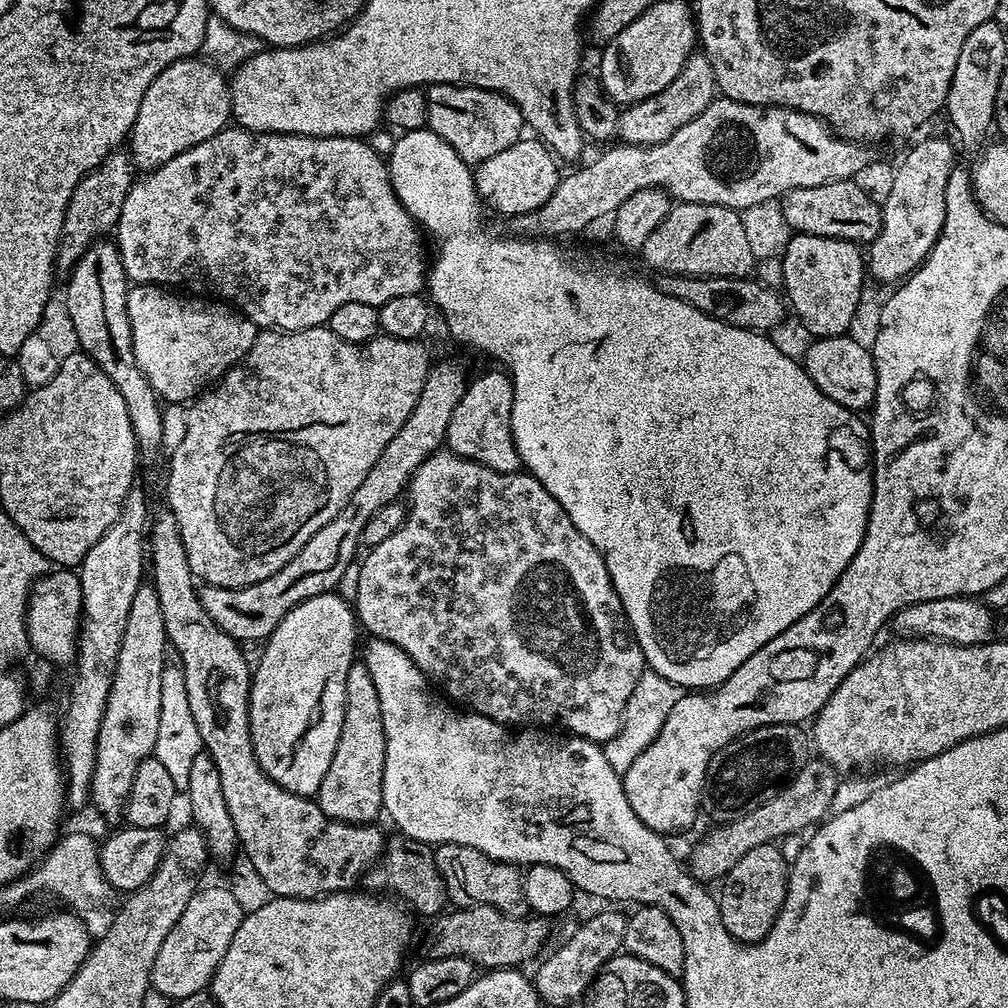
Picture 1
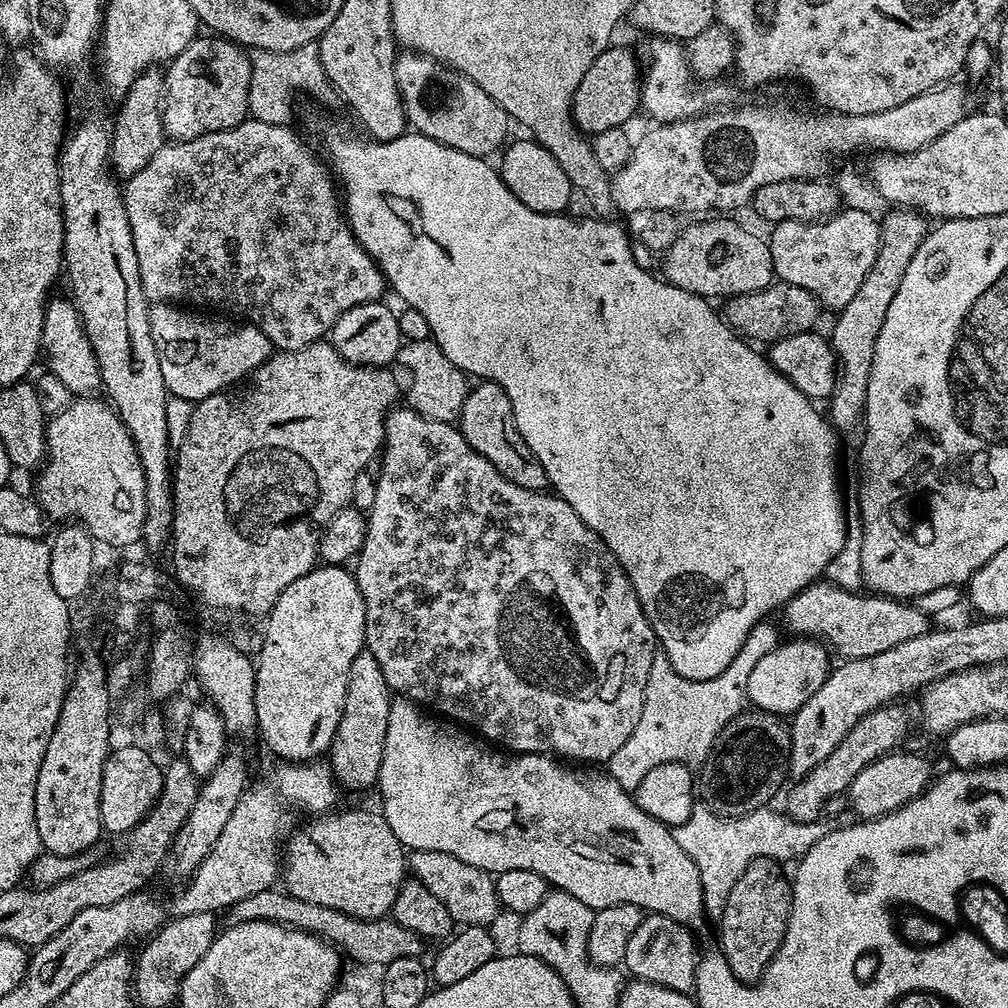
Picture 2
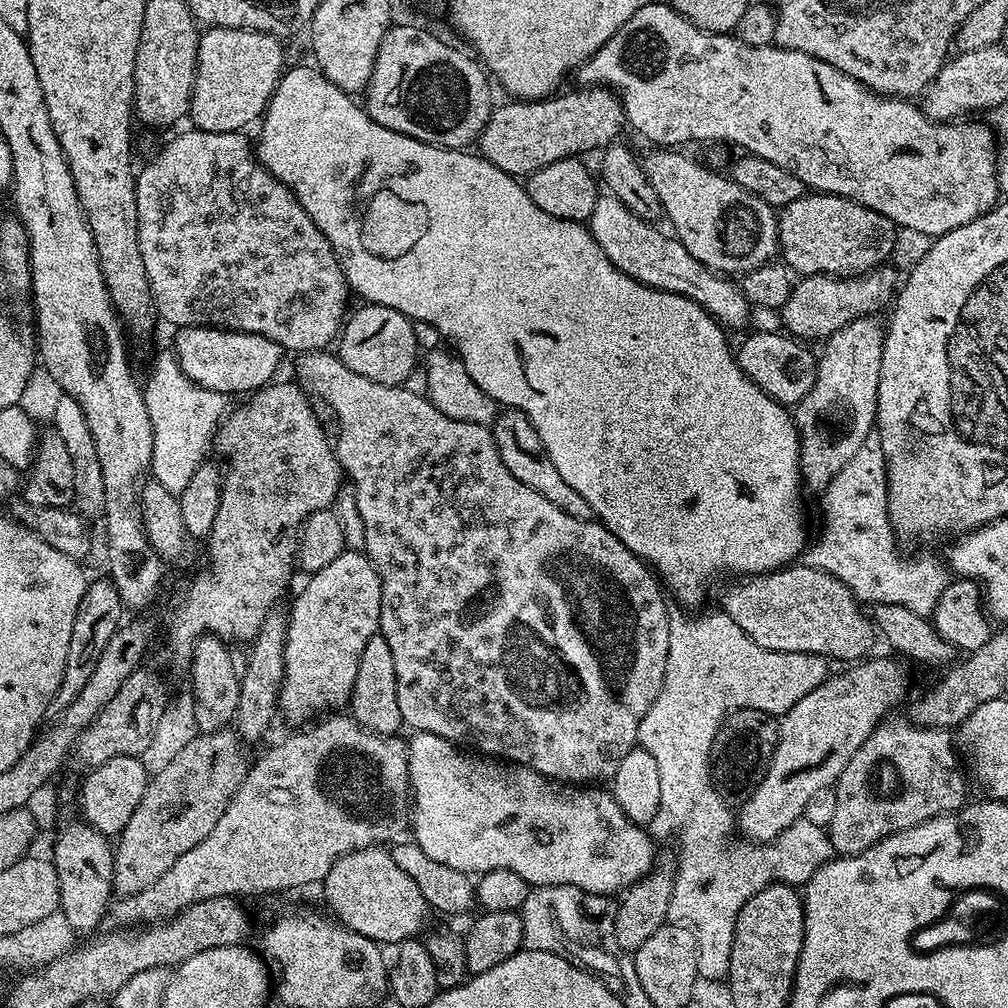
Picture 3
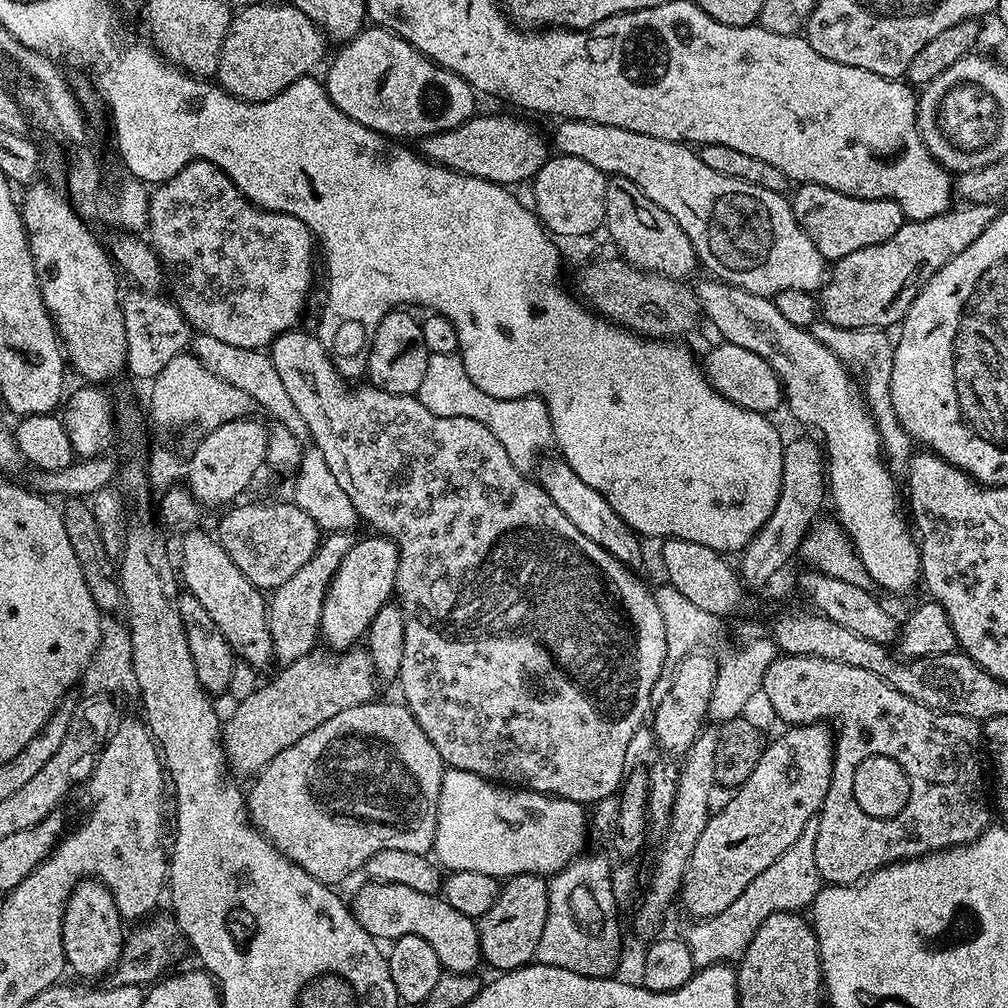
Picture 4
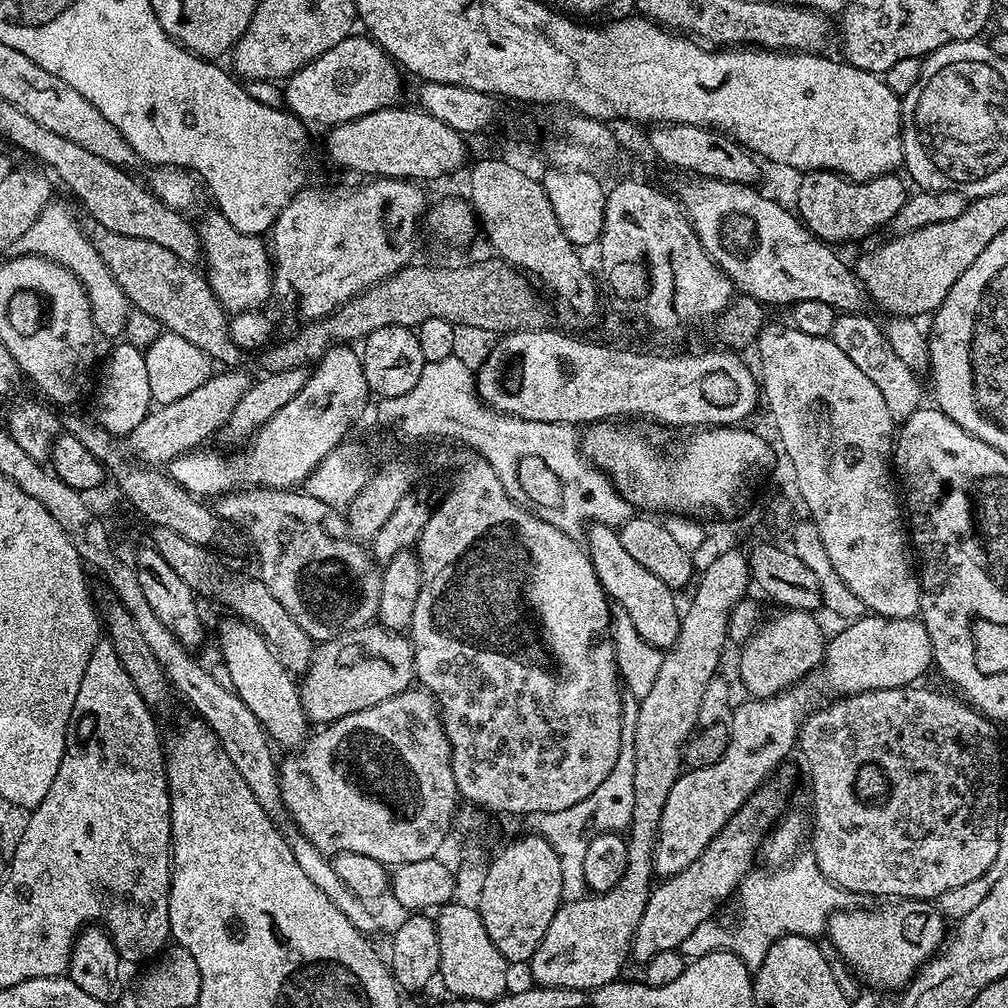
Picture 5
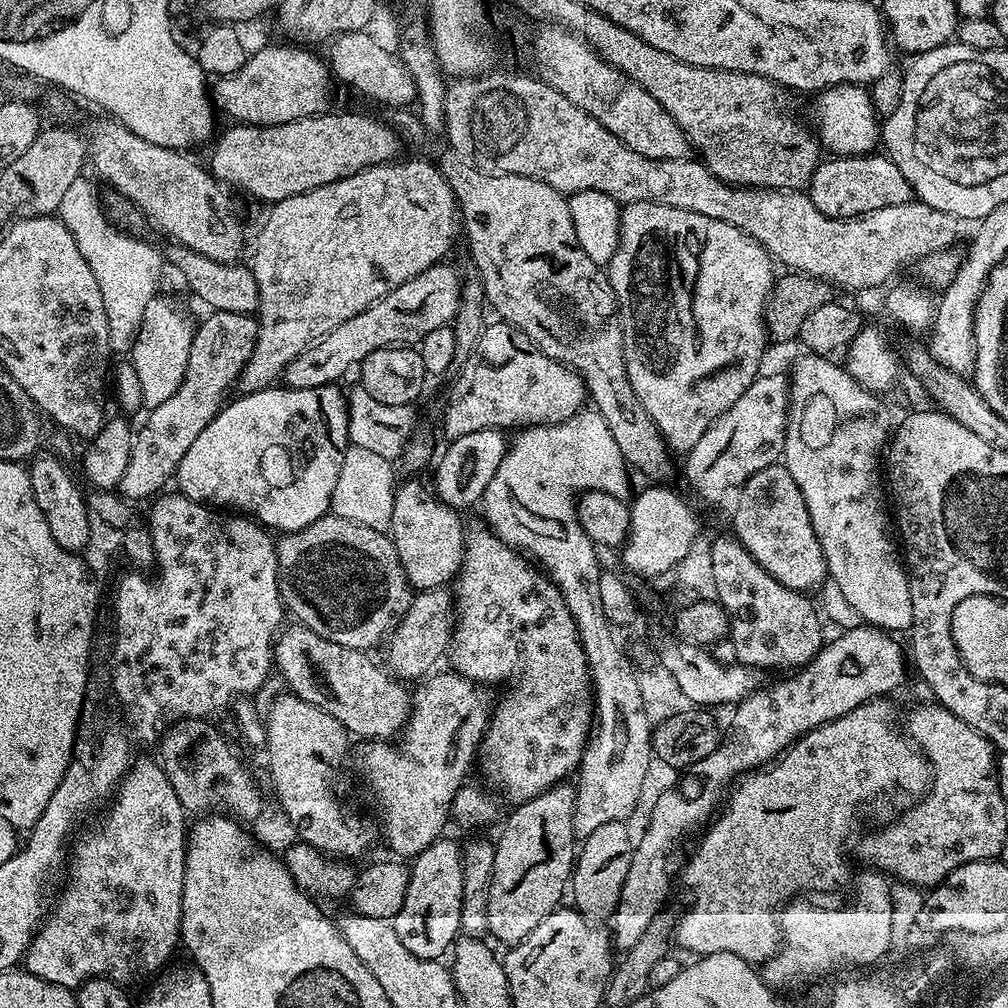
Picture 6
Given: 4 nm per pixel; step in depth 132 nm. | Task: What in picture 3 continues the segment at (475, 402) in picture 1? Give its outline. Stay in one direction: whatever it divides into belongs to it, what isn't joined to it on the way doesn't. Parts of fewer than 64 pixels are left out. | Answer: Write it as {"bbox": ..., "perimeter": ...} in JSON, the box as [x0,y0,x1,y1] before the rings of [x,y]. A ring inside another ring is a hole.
{"bbox":[490,408,593,519],"perimeter":[[[504,408],[492,421],[490,427],[494,442],[498,446],[498,454],[502,454],[502,462],[506,462],[506,470],[510,470],[510,474],[514,474],[514,478],[518,478],[522,486],[530,486],[530,490],[538,490],[542,498],[554,502],[558,510],[574,518],[593,519],[592,508],[586,502],[586,498],[582,498],[582,494],[578,494],[574,486],[569,486],[563,480],[562,474],[558,474],[558,469],[554,467],[554,462],[550,462],[550,458],[544,453],[544,447],[538,438],[538,430],[534,430],[526,414],[522,414],[517,408]]]}

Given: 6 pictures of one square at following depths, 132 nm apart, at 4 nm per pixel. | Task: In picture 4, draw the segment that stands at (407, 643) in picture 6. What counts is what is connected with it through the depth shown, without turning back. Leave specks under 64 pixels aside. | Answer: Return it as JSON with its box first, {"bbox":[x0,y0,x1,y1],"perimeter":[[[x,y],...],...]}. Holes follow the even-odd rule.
{"bbox":[222,646,378,778],"perimeter":[[[353,646],[347,650],[313,650],[298,658],[297,661],[283,665],[281,671],[269,682],[265,688],[256,688],[236,709],[232,717],[225,719],[222,724],[222,741],[225,757],[230,761],[233,773],[241,772],[247,778],[255,777],[274,759],[286,746],[294,746],[298,738],[310,734],[314,726],[322,726],[334,714],[342,714],[342,710],[350,710],[350,706],[362,706],[373,703],[378,685],[376,671],[372,669],[372,663],[367,651],[363,647]]]}

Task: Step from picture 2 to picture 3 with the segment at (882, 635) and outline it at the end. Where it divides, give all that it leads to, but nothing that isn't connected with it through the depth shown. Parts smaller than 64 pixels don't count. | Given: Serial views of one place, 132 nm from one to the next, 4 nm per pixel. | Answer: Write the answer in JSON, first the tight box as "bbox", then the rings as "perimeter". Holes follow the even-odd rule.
{"bbox":[722,562,878,662],"perimeter":[[[796,562],[791,566],[777,568],[775,572],[766,572],[762,576],[745,576],[732,583],[736,584],[730,585],[724,592],[722,610],[734,618],[734,622],[738,622],[744,633],[758,642],[758,646],[766,650],[818,654],[828,657],[832,662],[860,662],[871,653],[868,651],[872,643],[877,643],[878,633],[861,601],[856,599],[856,595],[845,584],[838,582],[838,578],[822,570],[814,570],[802,562]]]}

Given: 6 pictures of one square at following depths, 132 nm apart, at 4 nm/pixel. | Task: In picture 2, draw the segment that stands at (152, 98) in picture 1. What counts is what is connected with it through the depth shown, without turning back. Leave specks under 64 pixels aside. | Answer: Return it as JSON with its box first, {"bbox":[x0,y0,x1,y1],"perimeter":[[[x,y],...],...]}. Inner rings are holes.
{"bbox":[162,34,251,141],"perimeter":[[[200,34],[188,43],[182,54],[170,61],[167,68],[168,72],[163,73],[162,122],[164,135],[169,141],[193,140],[206,134],[225,132],[249,119],[247,94],[250,90],[251,59],[241,45],[233,44],[231,40],[215,34]]]}

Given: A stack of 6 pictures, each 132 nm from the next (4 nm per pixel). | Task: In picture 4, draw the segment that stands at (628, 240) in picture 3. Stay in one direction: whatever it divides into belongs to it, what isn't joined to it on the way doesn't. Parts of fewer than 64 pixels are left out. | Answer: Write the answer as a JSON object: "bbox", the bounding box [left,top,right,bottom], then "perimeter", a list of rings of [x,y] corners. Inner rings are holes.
{"bbox":[694,279,922,592],"perimeter":[[[707,279],[694,284],[694,291],[700,303],[701,313],[720,331],[719,339],[734,346],[743,346],[745,350],[754,350],[758,358],[766,358],[766,362],[770,362],[784,390],[786,408],[788,404],[793,418],[802,427],[809,428],[813,432],[809,433],[822,445],[826,457],[826,492],[830,497],[830,504],[836,507],[835,519],[844,529],[844,533],[851,538],[873,585],[877,589],[885,588],[888,592],[908,592],[915,584],[919,585],[922,580],[920,546],[910,531],[909,521],[905,517],[904,521],[896,513],[897,477],[885,461],[876,422],[872,419],[872,413],[868,411],[861,389],[852,385],[852,380],[848,377],[849,369],[844,361],[838,359],[830,348],[822,346],[822,342],[818,342],[818,338],[814,338],[811,331],[794,326],[794,322],[786,322],[775,299],[750,294],[738,286],[725,284],[723,280]]]}

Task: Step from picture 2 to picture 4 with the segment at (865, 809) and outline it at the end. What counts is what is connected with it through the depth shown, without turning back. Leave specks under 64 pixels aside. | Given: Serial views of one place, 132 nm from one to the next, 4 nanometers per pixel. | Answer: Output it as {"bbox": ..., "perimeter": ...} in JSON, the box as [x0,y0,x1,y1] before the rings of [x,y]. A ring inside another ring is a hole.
{"bbox":[762,654,990,884],"perimeter":[[[787,654],[777,655],[775,662],[765,670],[764,682],[762,685],[762,696],[768,699],[770,707],[776,711],[776,716],[780,720],[785,720],[785,725],[795,726],[797,724],[809,723],[810,716],[808,712],[837,712],[840,715],[840,732],[835,733],[834,747],[836,753],[832,759],[832,777],[830,778],[830,790],[826,790],[826,798],[824,804],[819,810],[818,822],[818,838],[814,838],[814,862],[818,866],[818,874],[821,881],[833,884],[858,884],[865,876],[869,876],[871,872],[876,872],[879,868],[885,868],[887,864],[899,864],[901,860],[917,860],[919,856],[927,856],[930,852],[943,852],[945,848],[959,848],[961,844],[968,844],[978,837],[990,827],[988,820],[988,802],[990,806],[990,792],[984,789],[984,760],[980,757],[980,744],[982,748],[982,724],[981,721],[971,720],[962,714],[950,714],[949,712],[935,712],[926,706],[922,706],[918,702],[914,702],[914,698],[906,698],[906,694],[898,694],[898,690],[894,690],[894,686],[890,686],[878,674],[874,674],[870,670],[862,670],[862,666],[846,666],[846,662],[834,662],[830,658],[820,658],[818,656],[789,656]],[[894,732],[892,736],[900,736],[900,738],[892,738],[898,742],[906,742],[906,746],[892,746],[888,752],[912,752],[912,776],[918,778],[918,770],[920,770],[920,810],[918,810],[918,800],[912,798],[910,804],[910,794],[912,790],[908,790],[906,794],[906,804],[902,804],[898,808],[898,812],[894,812],[894,816],[890,818],[876,818],[874,814],[866,812],[860,804],[860,800],[848,800],[850,798],[850,784],[852,784],[852,772],[854,766],[858,764],[858,758],[864,758],[868,754],[872,754],[874,750],[880,750],[880,738],[888,740],[888,734]]]}

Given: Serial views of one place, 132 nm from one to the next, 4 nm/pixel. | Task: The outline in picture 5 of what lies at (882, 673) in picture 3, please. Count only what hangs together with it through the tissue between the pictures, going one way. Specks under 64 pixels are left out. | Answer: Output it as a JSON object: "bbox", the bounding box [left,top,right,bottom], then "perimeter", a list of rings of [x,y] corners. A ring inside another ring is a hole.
{"bbox":[632,766,796,966],"perimeter":[[[789,766],[776,769],[774,775],[767,782],[761,784],[755,794],[745,802],[726,822],[724,829],[716,835],[678,874],[661,879],[655,885],[646,902],[646,910],[642,910],[642,922],[638,922],[638,930],[634,930],[632,950],[633,961],[642,966],[654,954],[662,954],[662,950],[677,950],[702,922],[713,919],[717,915],[716,903],[733,895],[740,884],[749,875],[748,872],[761,851],[766,837],[776,827],[778,821],[785,815],[784,807],[788,804],[788,791],[792,788],[792,779],[796,772]]]}

